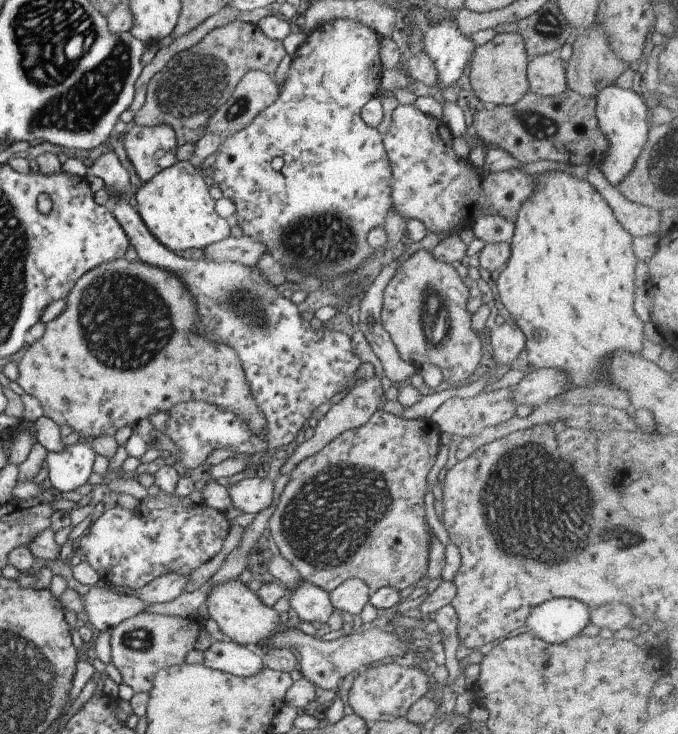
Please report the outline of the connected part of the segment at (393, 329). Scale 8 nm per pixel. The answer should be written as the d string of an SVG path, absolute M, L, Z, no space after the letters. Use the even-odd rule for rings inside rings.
M421 248L413 252L408 259L403 260L385 286L379 320L395 345L395 352L403 362L416 368L420 362L427 363L427 366L436 366L441 370L441 376L447 383L455 384L473 372L481 371L479 360L482 347L477 333L473 334L469 328L471 315L467 313L468 298L467 287L461 282L458 272L455 272L451 265L434 259L430 250Z

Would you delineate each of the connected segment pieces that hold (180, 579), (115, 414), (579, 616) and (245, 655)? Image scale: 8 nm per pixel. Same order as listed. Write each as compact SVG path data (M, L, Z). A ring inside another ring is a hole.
M165 573L142 586L135 591L134 595L147 605L156 602L169 602L169 600L179 596L188 578L187 573L184 575L181 573Z
M124 257L110 260L84 272L75 281L70 293L65 295L63 310L55 318L46 322L42 336L23 350L19 362L16 363L18 370L16 382L25 394L39 401L43 415L53 420L58 427L63 424L69 426L73 432L77 432L79 437L113 437L113 434L121 426L127 426L127 424L133 426L139 420L153 416L155 412L168 413L177 403L189 403L190 401L206 401L226 409L244 421L254 435L263 435L266 420L256 404L252 402L252 396L236 352L227 345L210 343L205 337L196 333L194 323L197 322L194 298L175 273L170 273L161 267L152 267L143 261L129 261Z
M552 598L531 609L524 620L523 632L529 632L540 641L549 644L562 643L572 636L581 634L581 630L590 622L590 612L590 608L577 599Z
M211 640L210 646L202 654L204 667L238 677L248 677L263 666L261 664L263 654L231 640Z

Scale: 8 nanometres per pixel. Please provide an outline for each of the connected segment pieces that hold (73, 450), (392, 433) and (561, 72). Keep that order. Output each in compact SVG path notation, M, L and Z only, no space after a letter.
M78 443L65 446L59 453L47 452L44 459L52 487L65 493L81 488L91 476L95 455L91 448Z
M381 410L375 411L369 420L360 427L349 429L339 433L331 439L322 449L315 454L301 459L287 476L287 482L281 490L274 512L268 520L268 529L271 538L277 546L279 554L300 574L300 578L308 583L318 586L328 593L333 590L341 581L356 578L364 582L371 592L381 587L391 587L398 591L402 587L423 582L428 565L428 546L430 545L431 529L425 522L423 513L423 494L426 490L425 478L437 452L438 432L433 422L429 419L403 419Z
M552 53L528 59L526 64L528 90L540 97L552 97L563 92L566 89L565 66L566 62Z

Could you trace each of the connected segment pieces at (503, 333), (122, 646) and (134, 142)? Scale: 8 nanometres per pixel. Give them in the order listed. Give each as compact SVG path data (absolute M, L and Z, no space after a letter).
M504 322L500 326L494 326L487 336L487 341L491 344L493 360L498 364L511 364L521 350L526 346L521 330L511 322Z
M139 613L123 619L111 628L110 662L119 672L122 682L127 684L133 693L147 693L155 672L185 664L185 655L193 649L193 642L199 630L196 621L192 617L185 619L154 613Z
M166 124L133 125L123 135L124 149L141 182L176 161L176 138Z

